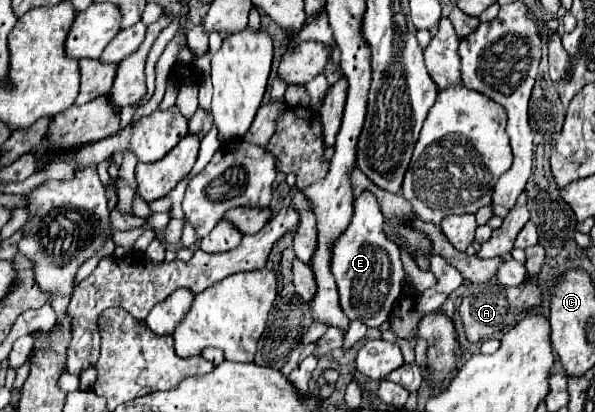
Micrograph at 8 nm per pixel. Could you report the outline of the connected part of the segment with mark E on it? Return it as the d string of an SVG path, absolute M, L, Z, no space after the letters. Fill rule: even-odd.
M369 190L359 194L353 202L353 218L335 242L331 264L343 312L349 320L361 320L369 328L379 328L389 318L389 310L393 310L393 302L405 286L399 246L387 238L383 224L385 218L377 206L377 196L369 194Z

